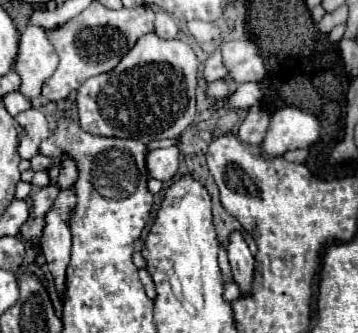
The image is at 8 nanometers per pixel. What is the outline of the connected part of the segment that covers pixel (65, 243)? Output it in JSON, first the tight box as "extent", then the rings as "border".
{"extent":[41,156,77,298],"border":[[[65,156],[63,170],[57,182],[61,192],[55,200],[53,210],[47,214],[47,224],[41,240],[41,252],[47,258],[47,268],[53,276],[55,290],[61,298],[65,298],[65,270],[69,266],[69,254],[71,254],[71,234],[67,220],[75,206],[75,194],[73,194],[75,180],[77,180],[75,162]]]}

